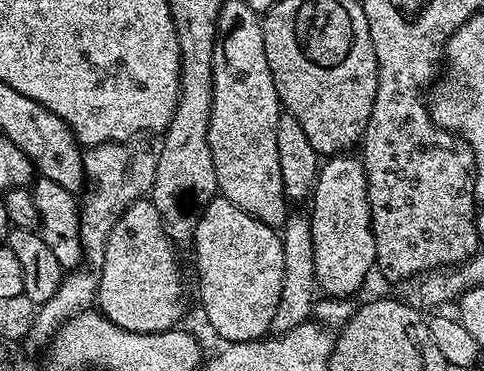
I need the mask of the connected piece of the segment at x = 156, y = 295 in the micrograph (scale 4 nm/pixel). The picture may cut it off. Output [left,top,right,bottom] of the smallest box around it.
[98,198,183,334]

